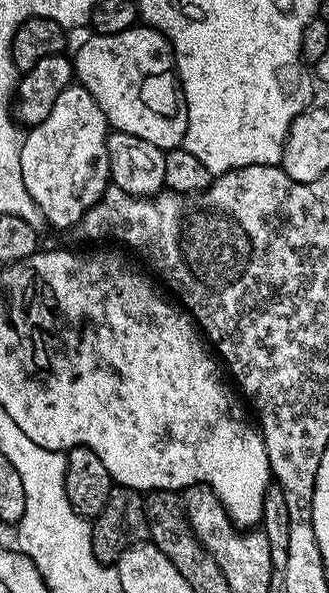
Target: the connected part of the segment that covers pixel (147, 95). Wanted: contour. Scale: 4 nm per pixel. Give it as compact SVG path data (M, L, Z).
M139 23L133 29L120 31L120 35L90 35L90 38L72 57L73 76L100 107L111 130L136 135L160 147L163 151L179 148L186 134L186 119L180 115L184 102L178 84L178 70L174 67L174 48L158 29Z

